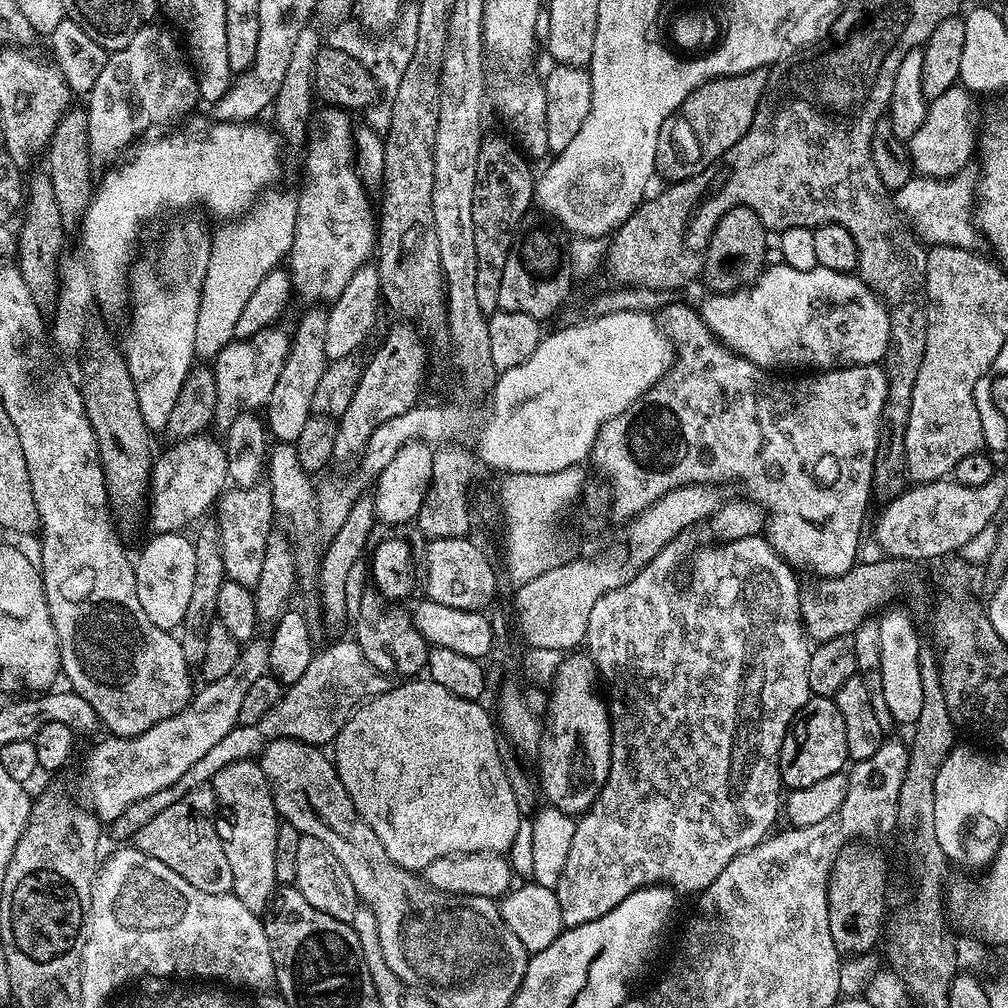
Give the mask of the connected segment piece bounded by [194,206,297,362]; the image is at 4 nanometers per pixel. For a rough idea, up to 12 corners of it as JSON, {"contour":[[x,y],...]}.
{"contour":[[295,207],[211,237],[194,350],[216,359],[291,253]]}

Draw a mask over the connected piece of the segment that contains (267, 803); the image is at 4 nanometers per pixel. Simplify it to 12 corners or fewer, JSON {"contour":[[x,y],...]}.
{"contour":[[255,759],[222,766],[216,832],[231,895],[263,913],[278,887],[272,788]]}

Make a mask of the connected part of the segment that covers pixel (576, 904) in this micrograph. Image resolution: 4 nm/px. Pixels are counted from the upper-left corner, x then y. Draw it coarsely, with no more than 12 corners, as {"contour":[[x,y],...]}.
{"contour":[[763,535],[602,594],[610,774],[564,928],[699,894],[782,808],[810,699]]}

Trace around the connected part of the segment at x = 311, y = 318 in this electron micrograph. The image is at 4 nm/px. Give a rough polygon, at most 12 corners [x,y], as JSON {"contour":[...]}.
{"contour":[[328,313],[301,318],[290,344],[289,369],[304,368],[304,396],[272,397],[266,427],[294,442],[313,416],[322,379]]}

